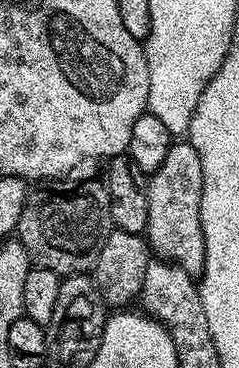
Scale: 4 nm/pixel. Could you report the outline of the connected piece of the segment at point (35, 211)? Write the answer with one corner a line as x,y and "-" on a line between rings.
101,181
82,182
71,190
31,189
26,195
26,203
20,212
16,238
24,244
30,261
35,267
65,276
93,271
96,260
100,256
100,248
104,248
104,240
110,235
111,229
110,194
105,185

